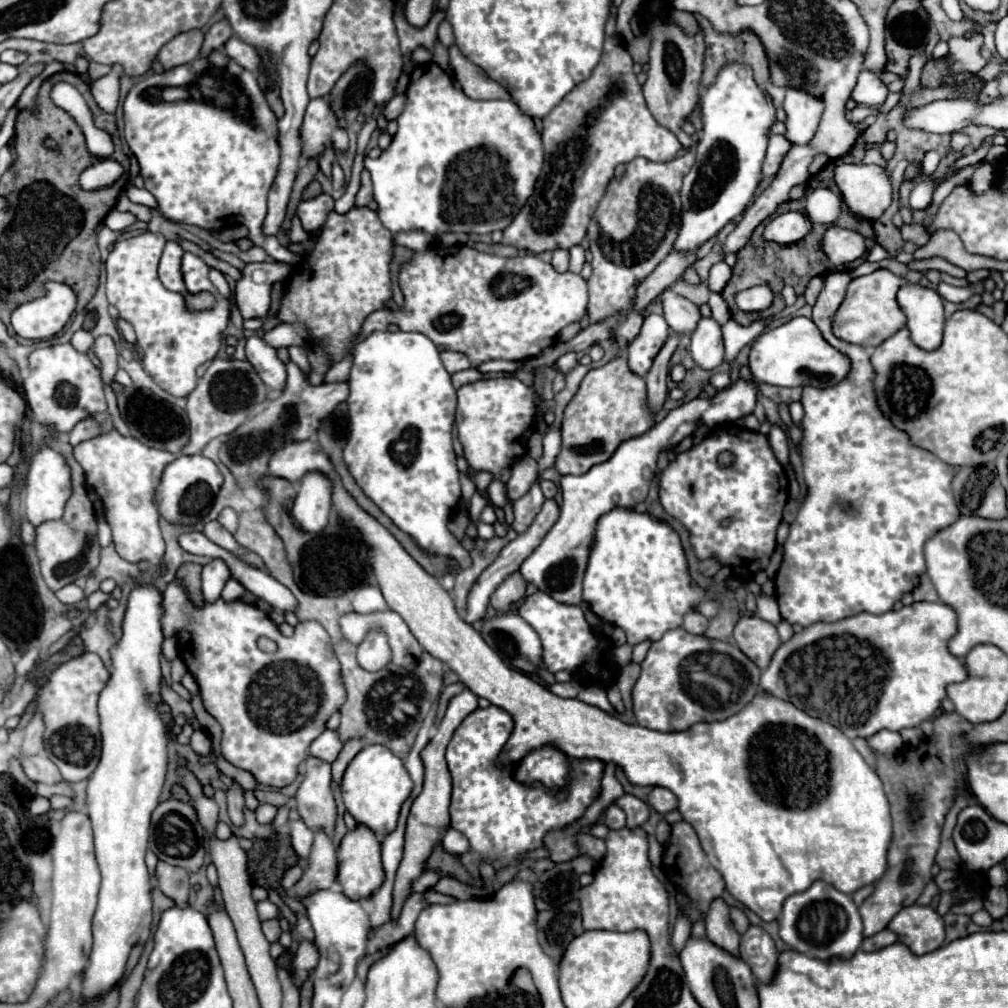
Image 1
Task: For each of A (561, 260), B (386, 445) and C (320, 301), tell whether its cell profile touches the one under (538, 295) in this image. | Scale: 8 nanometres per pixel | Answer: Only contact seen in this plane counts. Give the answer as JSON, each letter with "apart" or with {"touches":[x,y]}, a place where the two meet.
{"A":{"touches":[558,270]},"B":{"touches":[424,335]},"C":{"touches":[366,318]}}

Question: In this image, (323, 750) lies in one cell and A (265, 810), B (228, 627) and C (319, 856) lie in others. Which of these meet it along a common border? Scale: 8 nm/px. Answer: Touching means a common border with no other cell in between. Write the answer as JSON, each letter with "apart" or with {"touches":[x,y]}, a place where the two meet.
{"A":"apart","B":{"touches":[313,740]},"C":"apart"}

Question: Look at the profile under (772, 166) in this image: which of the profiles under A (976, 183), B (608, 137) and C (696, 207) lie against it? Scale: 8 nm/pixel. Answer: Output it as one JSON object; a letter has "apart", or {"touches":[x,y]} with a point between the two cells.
{"A":"apart","B":"apart","C":{"touches":[765,156]}}

